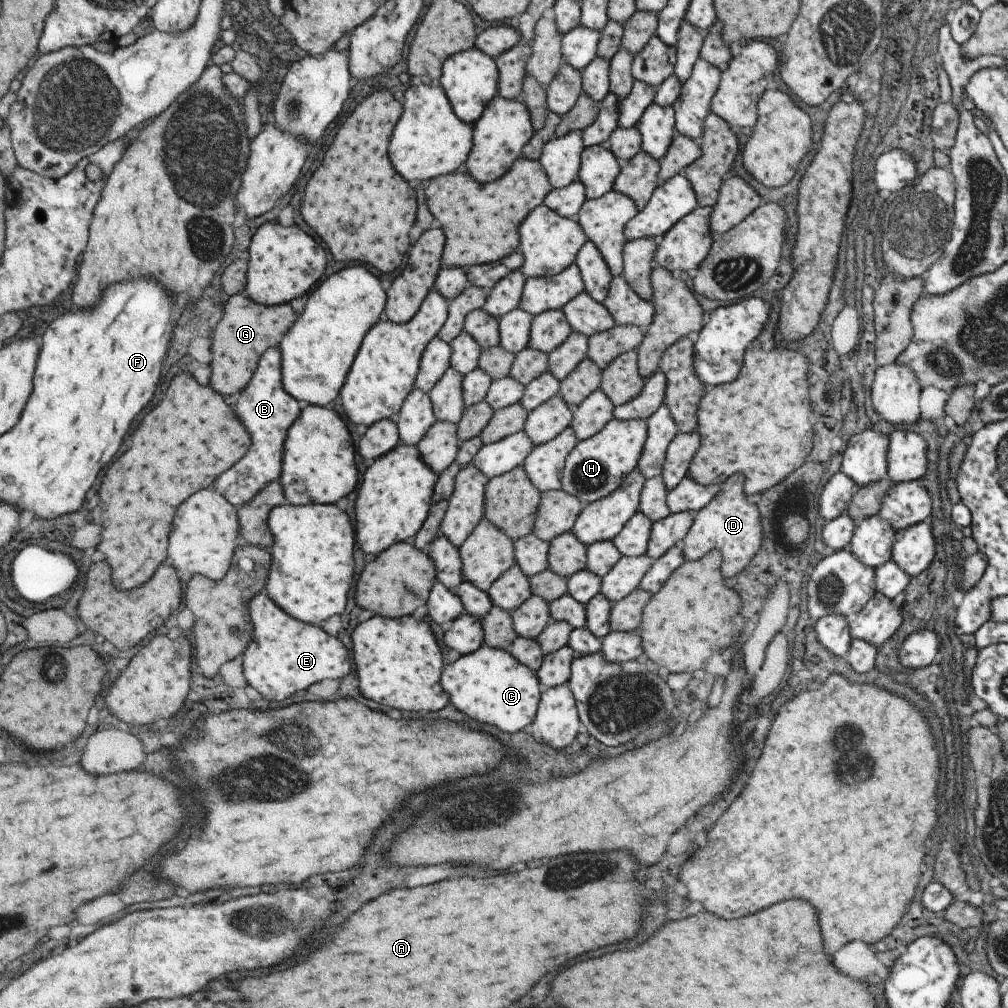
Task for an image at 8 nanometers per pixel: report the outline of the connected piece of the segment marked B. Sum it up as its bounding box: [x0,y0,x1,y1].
[217,348,302,508]

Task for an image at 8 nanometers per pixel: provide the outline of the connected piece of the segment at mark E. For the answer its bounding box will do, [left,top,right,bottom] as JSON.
[243,592,353,700]

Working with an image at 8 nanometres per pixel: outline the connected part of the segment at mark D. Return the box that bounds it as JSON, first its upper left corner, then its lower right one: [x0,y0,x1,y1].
[679,474,763,578]

